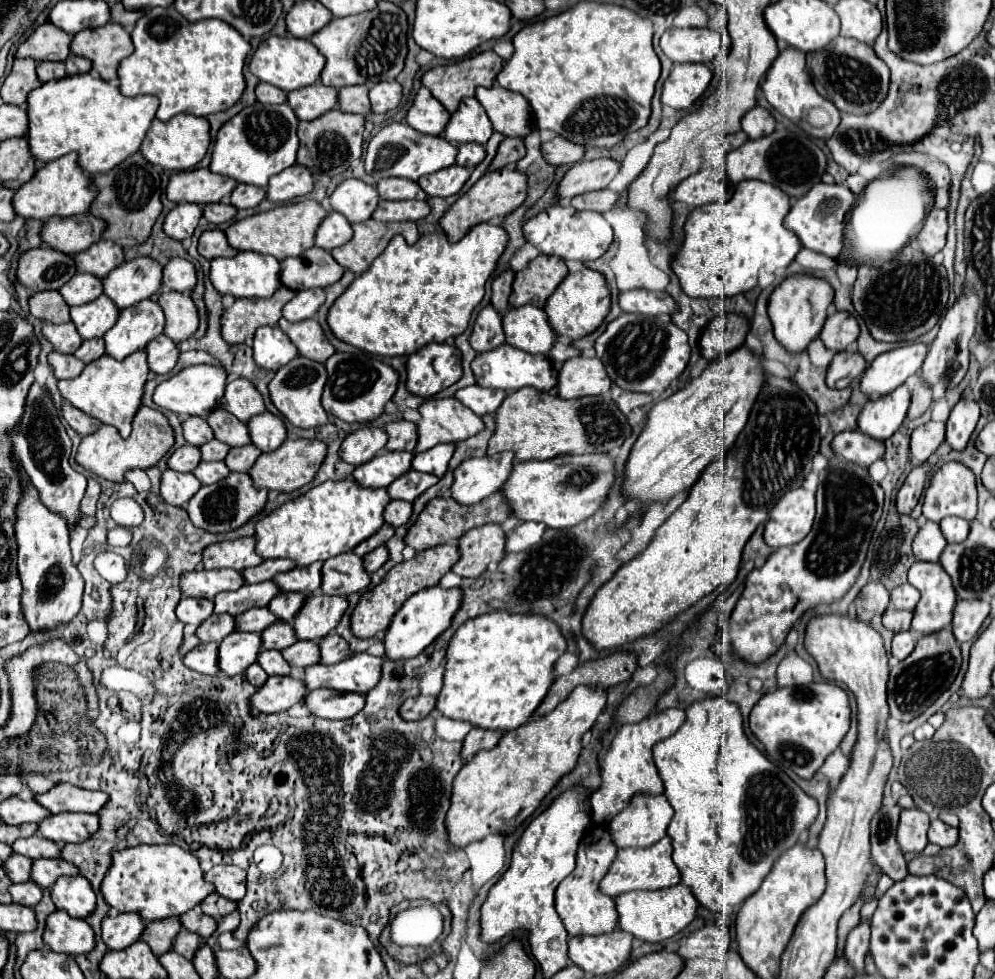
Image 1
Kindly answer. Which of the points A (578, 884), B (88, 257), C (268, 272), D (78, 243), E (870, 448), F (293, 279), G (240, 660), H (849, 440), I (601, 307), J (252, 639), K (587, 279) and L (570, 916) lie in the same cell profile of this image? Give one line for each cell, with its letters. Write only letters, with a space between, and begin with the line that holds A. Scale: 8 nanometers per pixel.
A L
B
C
D
E H
F
G J
I K

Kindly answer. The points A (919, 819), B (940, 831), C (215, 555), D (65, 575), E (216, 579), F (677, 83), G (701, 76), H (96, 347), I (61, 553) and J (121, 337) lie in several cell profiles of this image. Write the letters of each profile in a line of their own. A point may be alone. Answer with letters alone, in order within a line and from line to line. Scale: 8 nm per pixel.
A
B
C
D I
E
F G
H
J

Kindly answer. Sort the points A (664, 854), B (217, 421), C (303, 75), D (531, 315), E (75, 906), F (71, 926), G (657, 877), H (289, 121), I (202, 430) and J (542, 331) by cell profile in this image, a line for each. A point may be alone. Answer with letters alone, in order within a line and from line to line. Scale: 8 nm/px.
A G
B
C
D J
E
F
H
I

